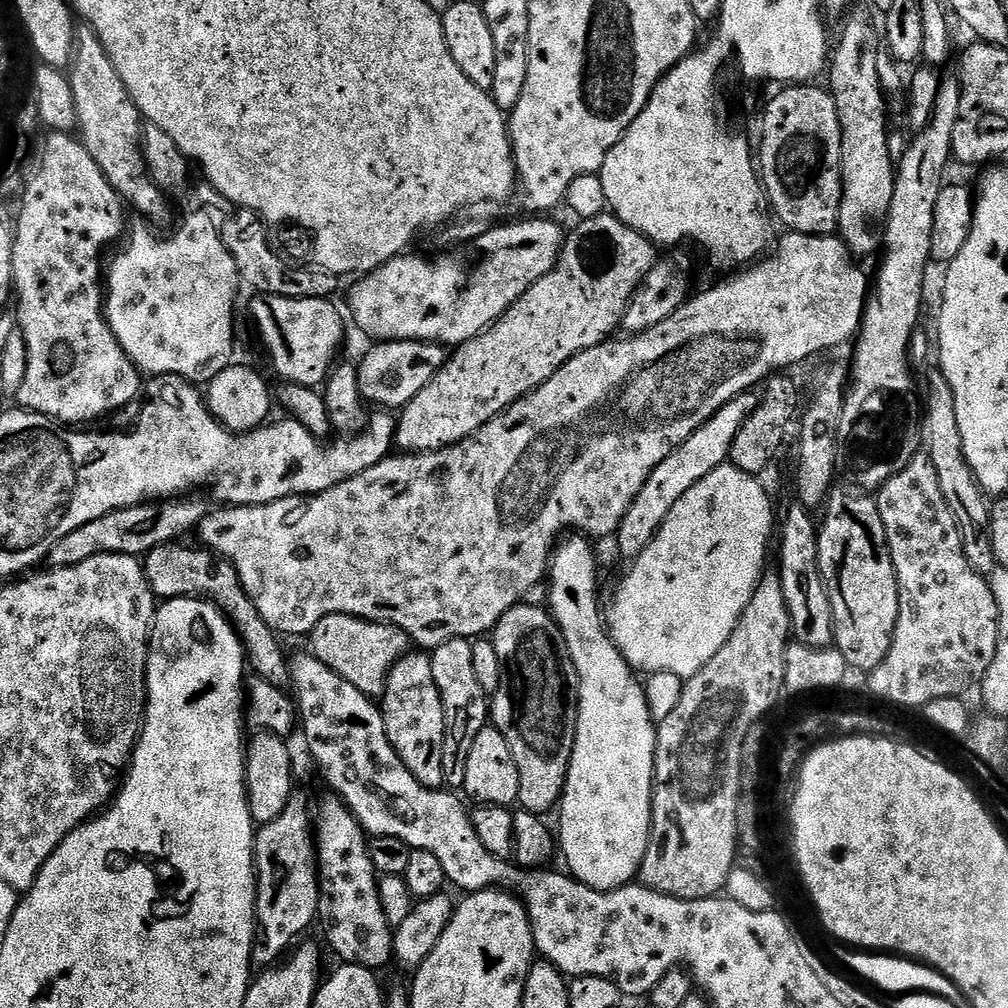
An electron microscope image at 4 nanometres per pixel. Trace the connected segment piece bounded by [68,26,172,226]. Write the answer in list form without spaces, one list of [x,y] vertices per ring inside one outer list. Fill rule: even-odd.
[[[87,26],[81,27],[76,37],[68,81],[74,90],[79,139],[84,141],[86,150],[90,150],[90,158],[98,162],[98,170],[102,170],[110,186],[114,186],[121,201],[131,211],[133,208],[141,212],[144,215],[141,217],[153,225],[166,223],[172,216],[172,208],[168,205],[169,197],[164,189],[148,177],[142,147],[142,117],[138,106],[130,98],[126,82],[122,82],[118,70],[114,70],[114,62],[110,60],[110,54],[106,54],[106,46],[102,46],[96,31]]]

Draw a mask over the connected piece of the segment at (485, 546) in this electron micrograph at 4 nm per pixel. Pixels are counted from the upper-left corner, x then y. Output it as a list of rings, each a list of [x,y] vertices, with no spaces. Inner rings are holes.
[[[793,231],[787,235],[780,245],[775,245],[776,253],[774,248],[771,254],[753,263],[747,270],[737,271],[732,274],[736,276],[729,280],[698,293],[696,297],[693,295],[677,312],[670,314],[670,318],[658,322],[658,326],[645,332],[625,335],[625,340],[609,338],[570,358],[570,362],[566,362],[550,379],[542,382],[542,386],[511,404],[501,416],[486,422],[486,426],[462,442],[437,452],[389,454],[382,462],[378,462],[378,466],[370,466],[370,470],[354,474],[354,478],[313,496],[287,496],[269,504],[224,506],[219,509],[221,512],[209,511],[198,526],[199,543],[231,562],[234,570],[238,570],[238,578],[250,602],[254,602],[258,614],[262,614],[266,626],[285,637],[307,637],[314,626],[318,626],[318,622],[330,614],[357,616],[359,620],[372,620],[375,624],[393,624],[407,639],[409,636],[416,643],[413,645],[424,650],[437,648],[447,640],[480,638],[491,633],[502,614],[521,603],[525,594],[533,591],[539,585],[536,583],[539,580],[541,583],[547,577],[548,565],[562,534],[569,530],[588,538],[611,537],[615,534],[620,529],[622,518],[626,518],[626,510],[630,510],[630,502],[638,498],[638,490],[642,490],[642,486],[646,486],[646,478],[654,474],[654,466],[670,458],[670,454],[674,454],[674,450],[678,450],[678,446],[682,446],[682,442],[686,442],[686,438],[690,438],[690,434],[694,434],[694,430],[698,430],[706,418],[714,418],[714,414],[718,414],[726,402],[738,394],[755,389],[755,384],[759,385],[765,378],[788,370],[791,364],[800,364],[823,348],[836,348],[847,340],[848,343],[855,341],[864,317],[864,305],[868,303],[870,276],[868,278],[856,265],[859,263],[839,235],[811,236]]]

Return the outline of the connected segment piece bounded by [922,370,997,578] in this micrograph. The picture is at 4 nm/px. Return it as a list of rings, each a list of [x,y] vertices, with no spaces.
[[[933,372],[933,376],[928,380],[928,404],[926,400],[926,411],[922,416],[922,436],[926,441],[928,457],[934,462],[934,470],[938,470],[938,486],[942,486],[942,498],[946,498],[946,506],[950,506],[960,527],[966,558],[976,573],[987,578],[997,568],[987,530],[990,500],[966,462],[962,450],[962,436],[958,434],[958,420],[950,386],[943,372]]]

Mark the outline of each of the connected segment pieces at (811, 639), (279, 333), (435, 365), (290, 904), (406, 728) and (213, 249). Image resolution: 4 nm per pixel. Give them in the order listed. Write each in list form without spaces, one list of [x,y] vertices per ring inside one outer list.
[[[793,502],[793,504],[790,505],[789,508],[785,510],[784,517],[782,517],[781,520],[779,517],[778,544],[780,540],[780,565],[778,565],[778,571],[780,574],[780,581],[782,582],[782,598],[786,600],[787,610],[791,618],[793,639],[797,643],[808,645],[811,648],[826,648],[829,647],[833,643],[833,640],[835,639],[832,628],[832,607],[830,606],[829,602],[828,588],[824,584],[824,579],[822,578],[822,574],[820,573],[820,568],[818,567],[818,524],[815,519],[812,521],[811,516],[813,515],[809,512],[809,509],[804,507],[803,504],[799,502]]]
[[[256,294],[252,300],[252,320],[260,331],[260,340],[268,351],[268,360],[272,368],[281,376],[281,381],[289,384],[301,384],[307,388],[319,389],[327,381],[334,365],[336,355],[340,352],[340,343],[344,340],[344,320],[338,309],[332,305],[331,299],[322,298],[282,298],[281,296],[265,296]]]
[[[390,340],[387,342],[376,342],[371,345],[373,348],[364,356],[364,361],[359,361],[358,382],[360,383],[360,392],[369,405],[379,406],[384,410],[399,410],[405,408],[434,378],[438,370],[447,362],[449,353],[445,345],[431,344],[421,340]]]
[[[296,790],[286,810],[282,810],[274,822],[259,825],[256,833],[256,943],[252,946],[253,965],[260,970],[273,967],[293,947],[292,939],[302,935],[311,924],[315,925],[319,915],[320,873],[316,858],[314,808],[311,803],[308,805],[307,794]]]
[[[412,650],[405,651],[400,661],[393,666],[384,683],[384,695],[382,697],[382,711],[384,713],[384,725],[386,734],[406,770],[422,782],[422,786],[435,788],[437,790],[445,787],[444,775],[442,774],[442,742],[444,741],[444,715],[442,714],[442,698],[438,694],[438,686],[434,686],[434,670],[432,669],[432,658],[427,651]]]
[[[204,208],[190,213],[169,236],[159,236],[156,233],[159,231],[151,223],[139,223],[134,225],[133,228],[131,225],[127,229],[126,239],[119,245],[119,248],[121,247],[120,253],[112,261],[110,261],[111,259],[107,261],[104,316],[108,320],[108,325],[114,334],[114,338],[118,338],[122,350],[126,350],[130,362],[134,362],[134,366],[140,369],[141,373],[147,374],[152,378],[158,376],[181,376],[182,379],[197,386],[206,386],[214,378],[218,378],[218,374],[222,374],[222,370],[226,370],[234,363],[232,351],[236,348],[236,324],[232,321],[232,315],[236,312],[236,295],[239,294],[240,288],[242,289],[242,281],[238,274],[238,266],[232,257],[232,251],[224,244],[222,228],[216,225],[215,218]]]

